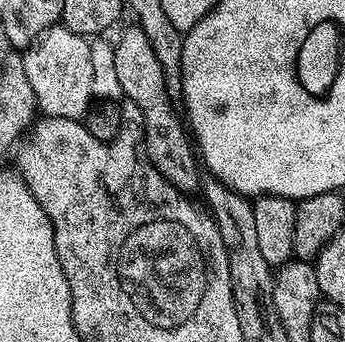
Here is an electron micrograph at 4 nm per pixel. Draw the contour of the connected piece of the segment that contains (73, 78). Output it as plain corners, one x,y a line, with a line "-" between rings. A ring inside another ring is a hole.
60,24
46,30
23,54
23,68
27,72
27,81
35,92
37,107
47,118
84,119
94,105
91,92
90,39
84,34
71,32

